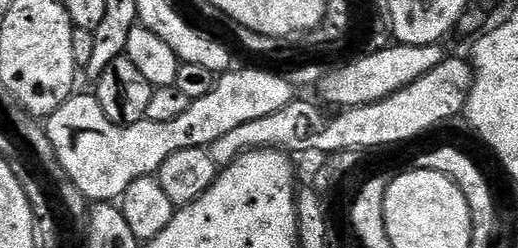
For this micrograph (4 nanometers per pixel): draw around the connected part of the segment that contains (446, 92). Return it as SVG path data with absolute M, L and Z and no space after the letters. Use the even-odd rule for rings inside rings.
M453 55L446 56L439 67L427 71L415 83L375 105L345 107L338 117L324 117L320 104L295 99L283 111L275 115L263 115L263 119L251 119L243 127L235 127L231 132L215 139L207 148L211 163L219 167L230 165L244 153L256 149L279 149L282 153L323 153L332 155L341 152L364 151L363 149L385 149L388 145L401 145L413 141L424 133L432 131L436 125L461 117L471 95L473 86L473 66L468 60L460 61Z

